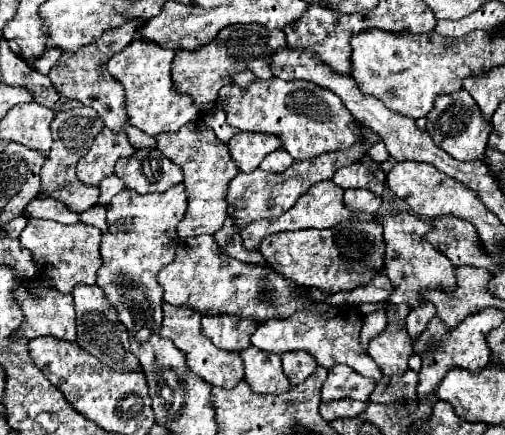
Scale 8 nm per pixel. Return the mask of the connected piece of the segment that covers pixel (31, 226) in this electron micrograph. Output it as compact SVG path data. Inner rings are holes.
M28 219L26 229L20 235L22 249L32 253L32 259L38 267L40 277L52 279L54 287L60 293L70 293L74 285L94 285L96 271L100 269L98 245L100 245L100 229L94 225L86 225L82 221L74 225L64 225L58 221L44 221L44 219Z

